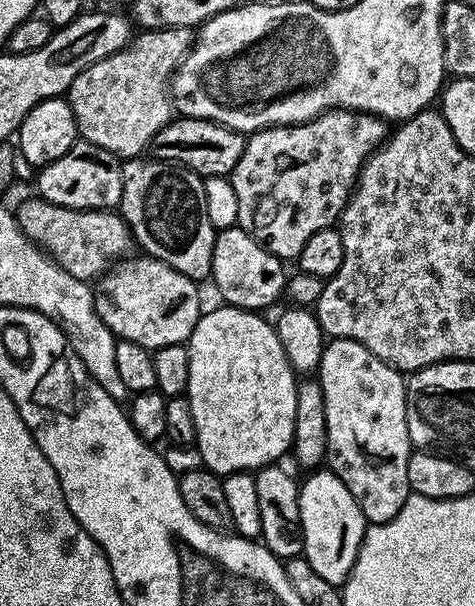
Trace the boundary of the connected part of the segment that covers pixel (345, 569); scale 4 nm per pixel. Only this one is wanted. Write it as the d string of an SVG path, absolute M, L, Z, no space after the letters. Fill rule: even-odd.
M314 470L305 481L301 481L300 494L300 522L304 534L302 547L306 561L324 578L324 582L341 586L350 577L352 566L358 557L362 539L368 527L366 515L360 510L352 490L336 478L336 474L329 470Z

